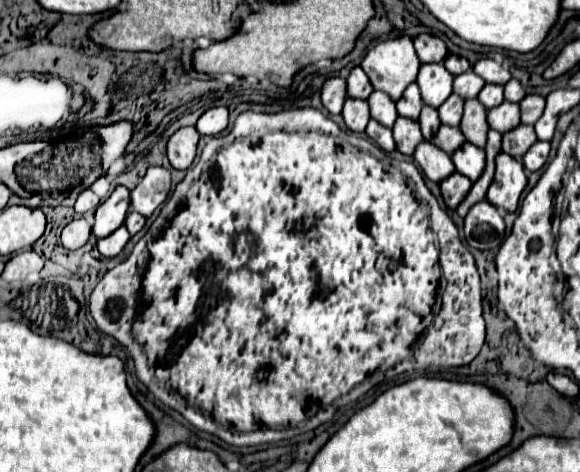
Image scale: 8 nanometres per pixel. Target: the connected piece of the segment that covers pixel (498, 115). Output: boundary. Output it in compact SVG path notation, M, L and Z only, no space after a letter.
M504 100L500 106L494 106L494 108L490 108L486 112L486 120L488 120L488 126L494 128L494 130L498 130L498 132L510 130L512 126L520 124L518 106Z

